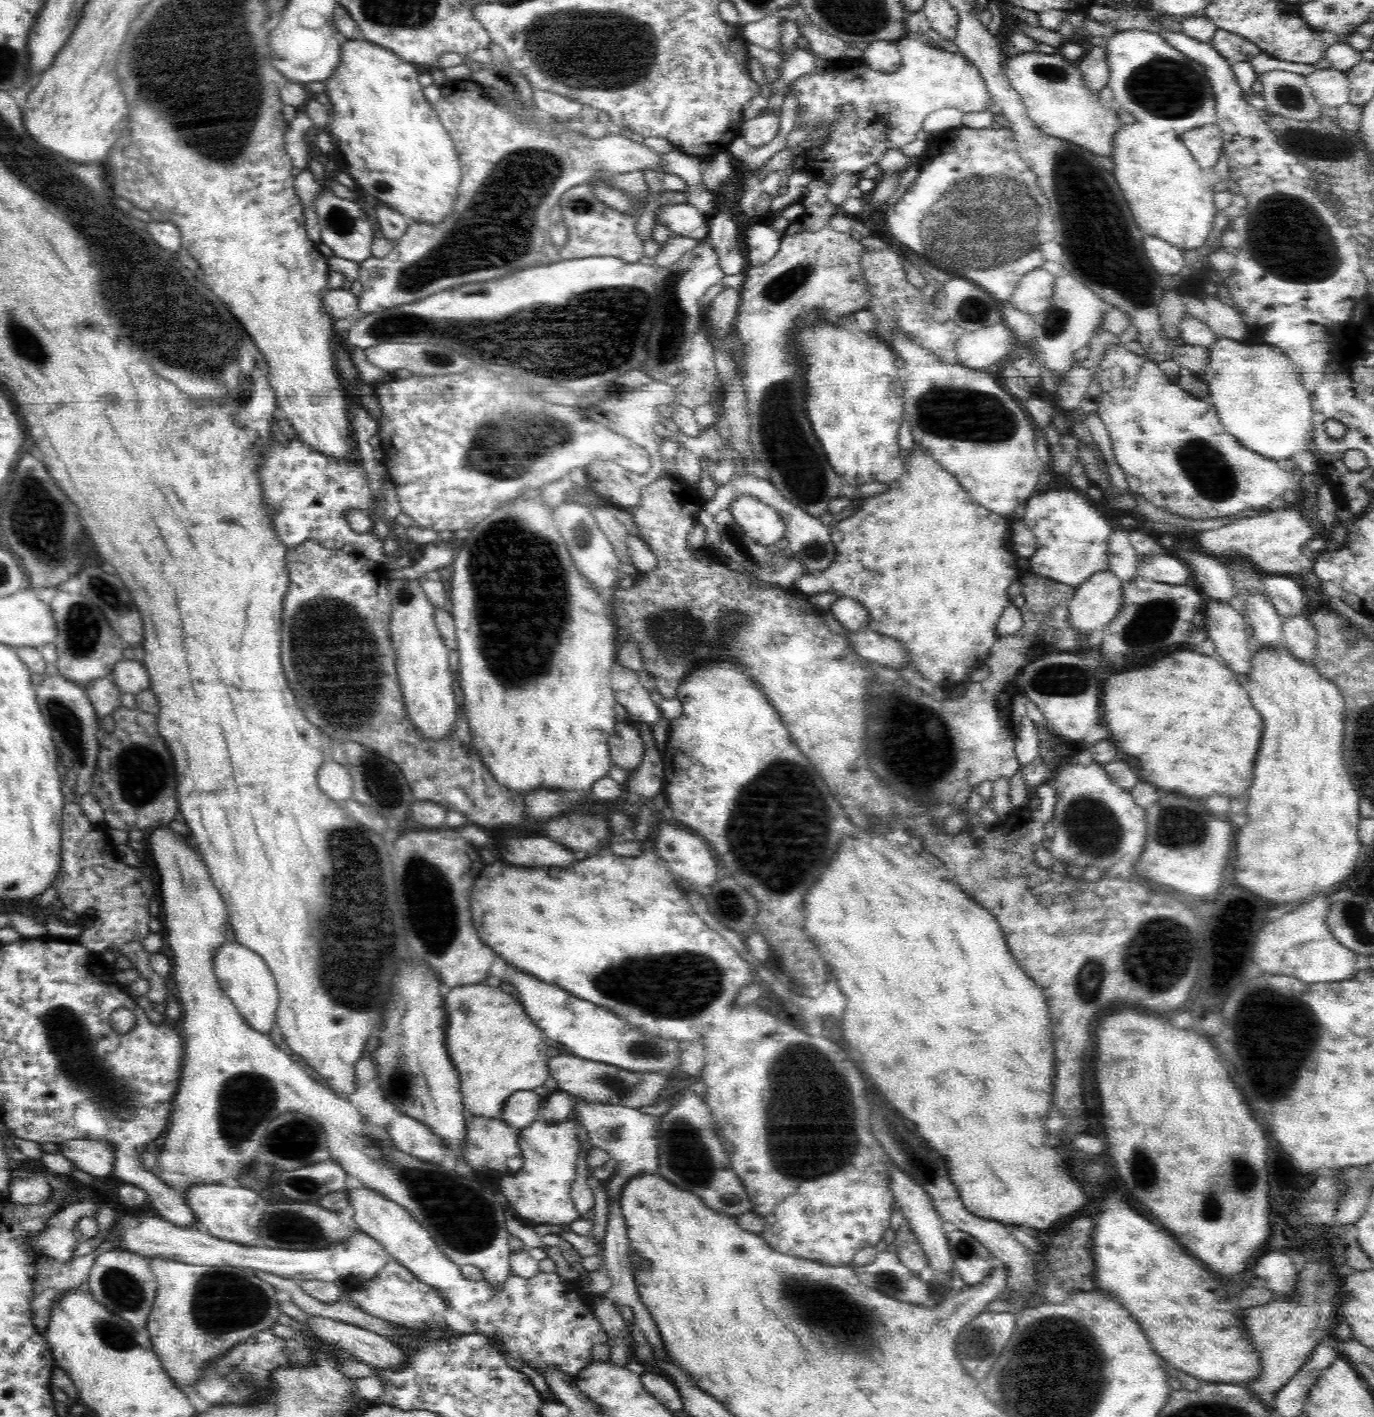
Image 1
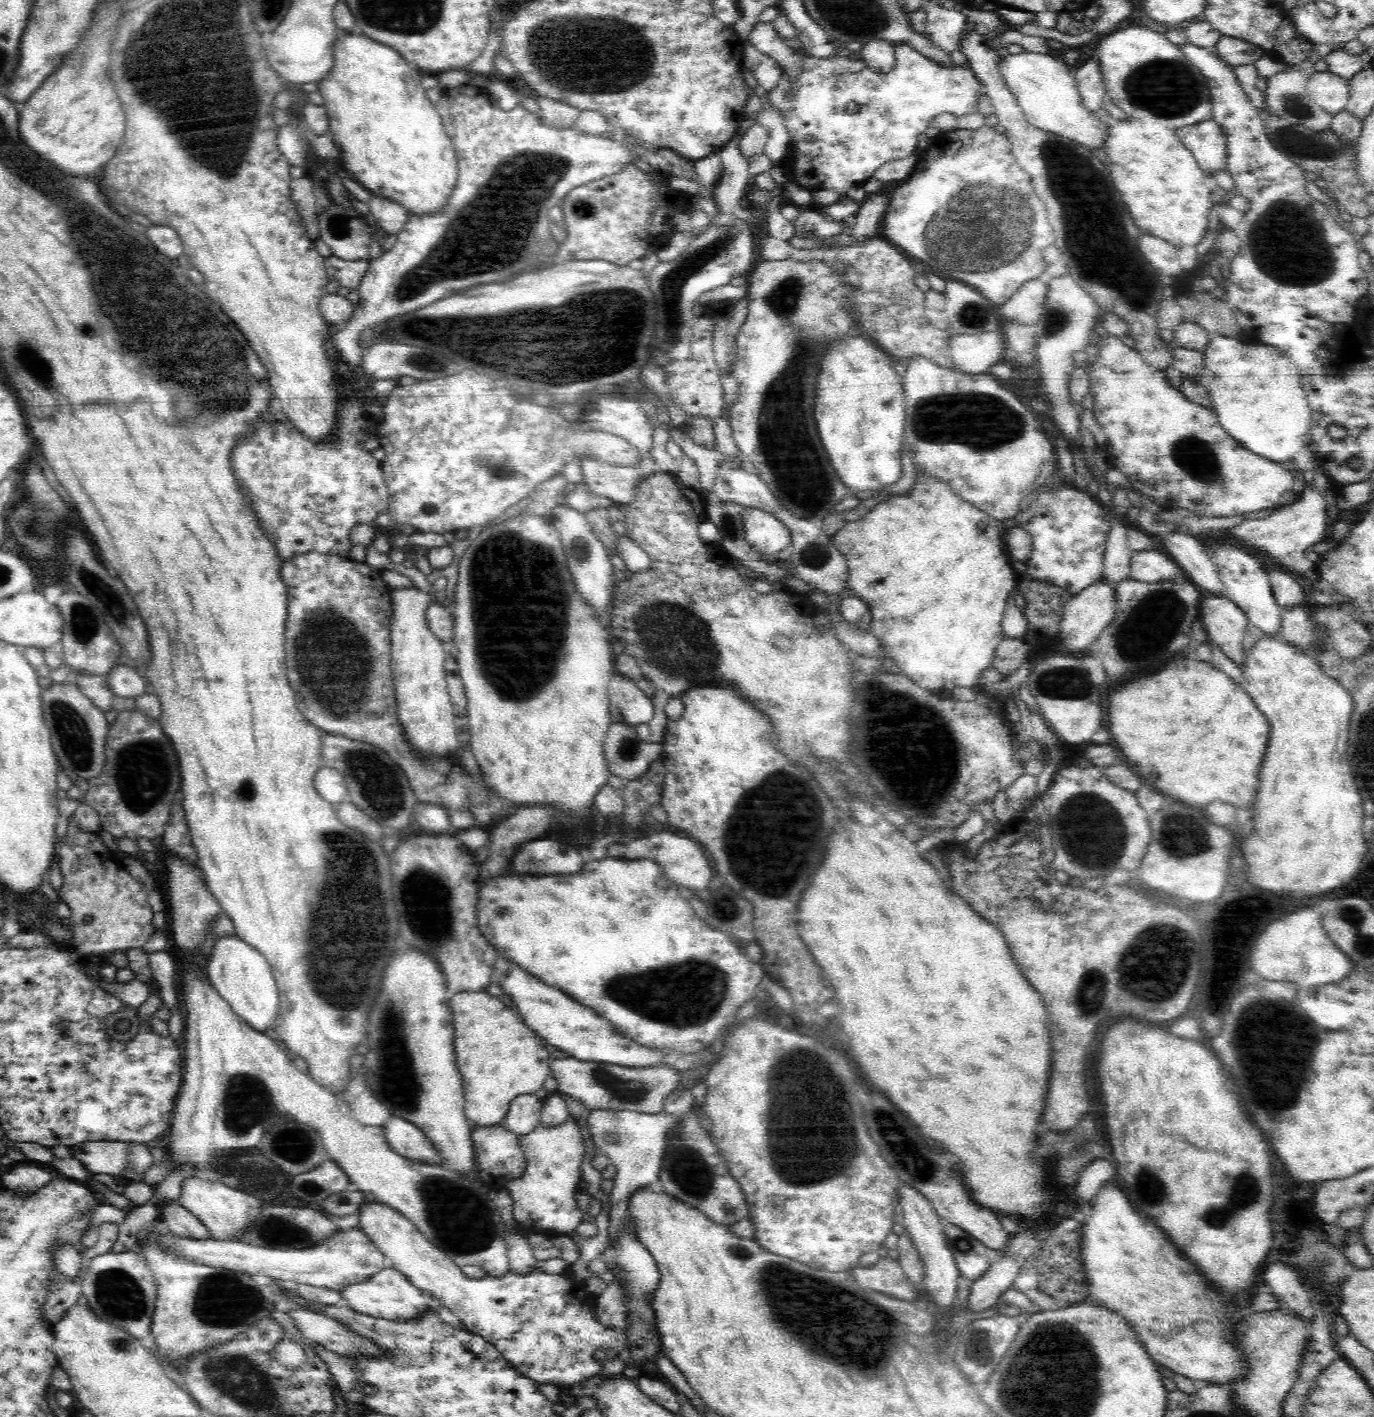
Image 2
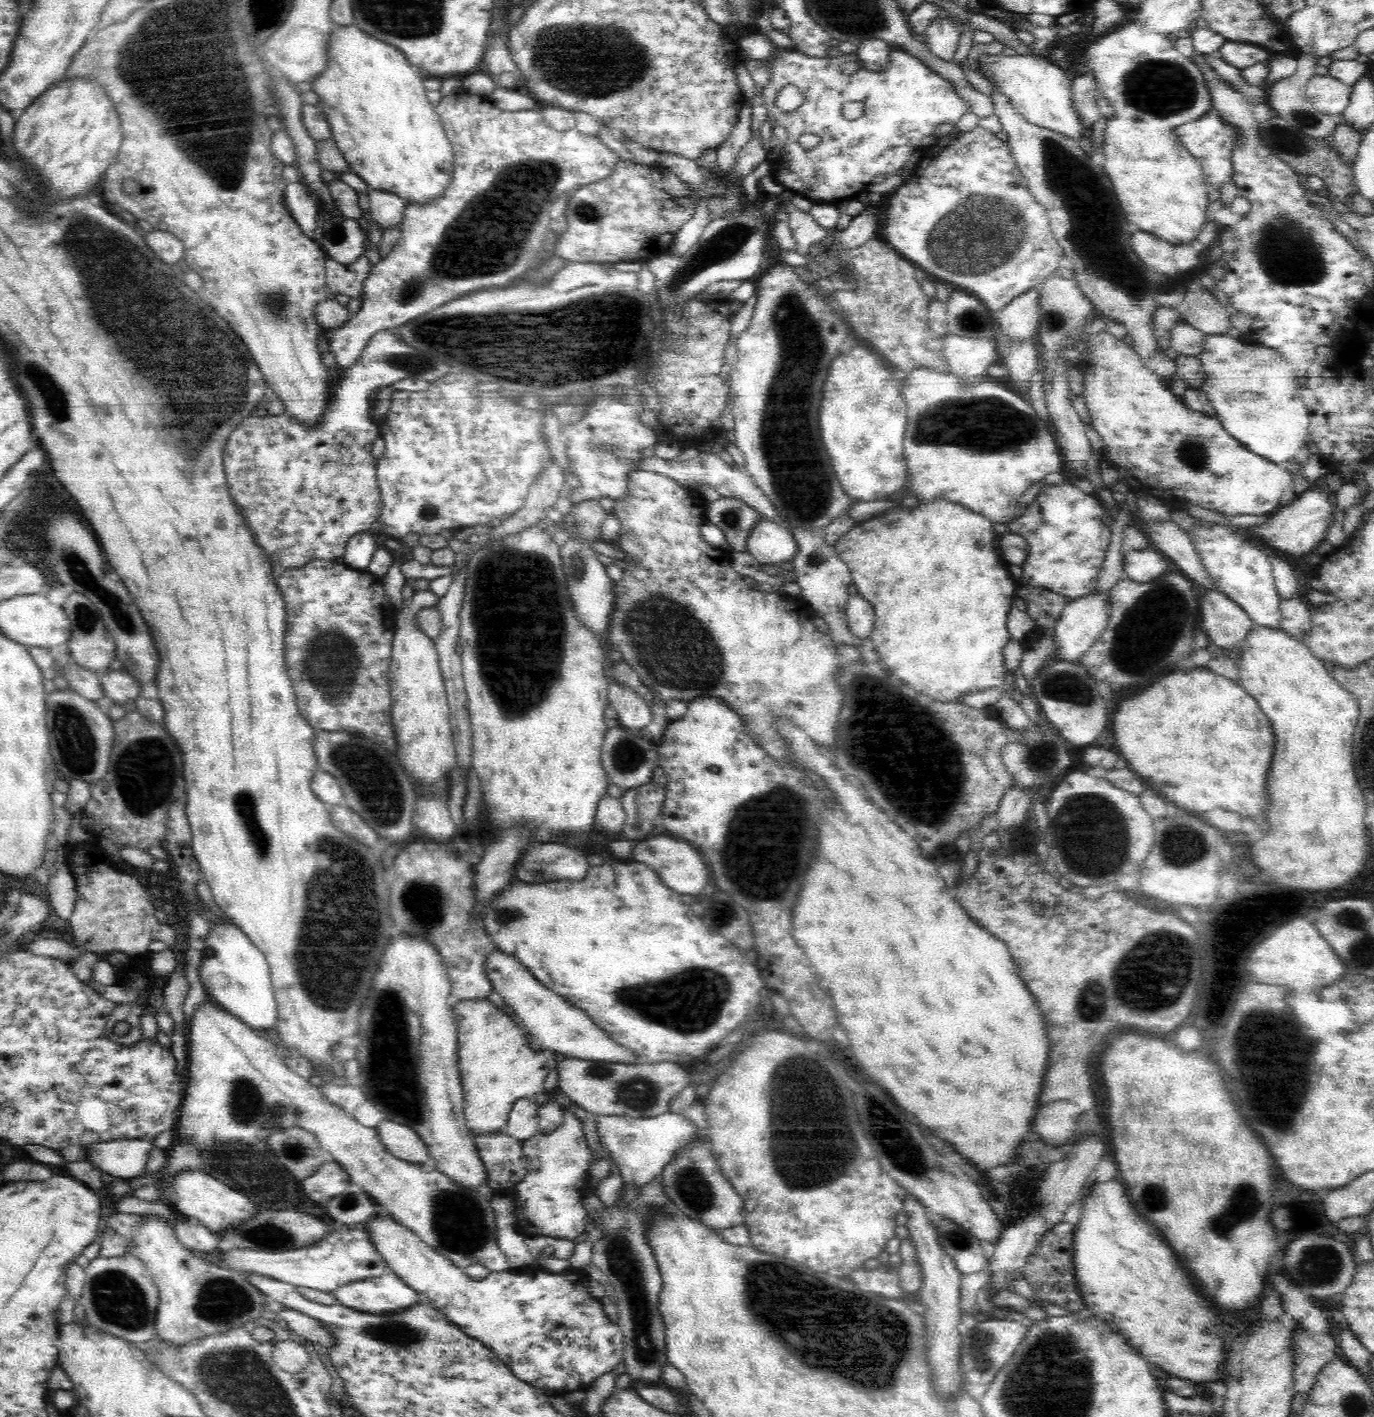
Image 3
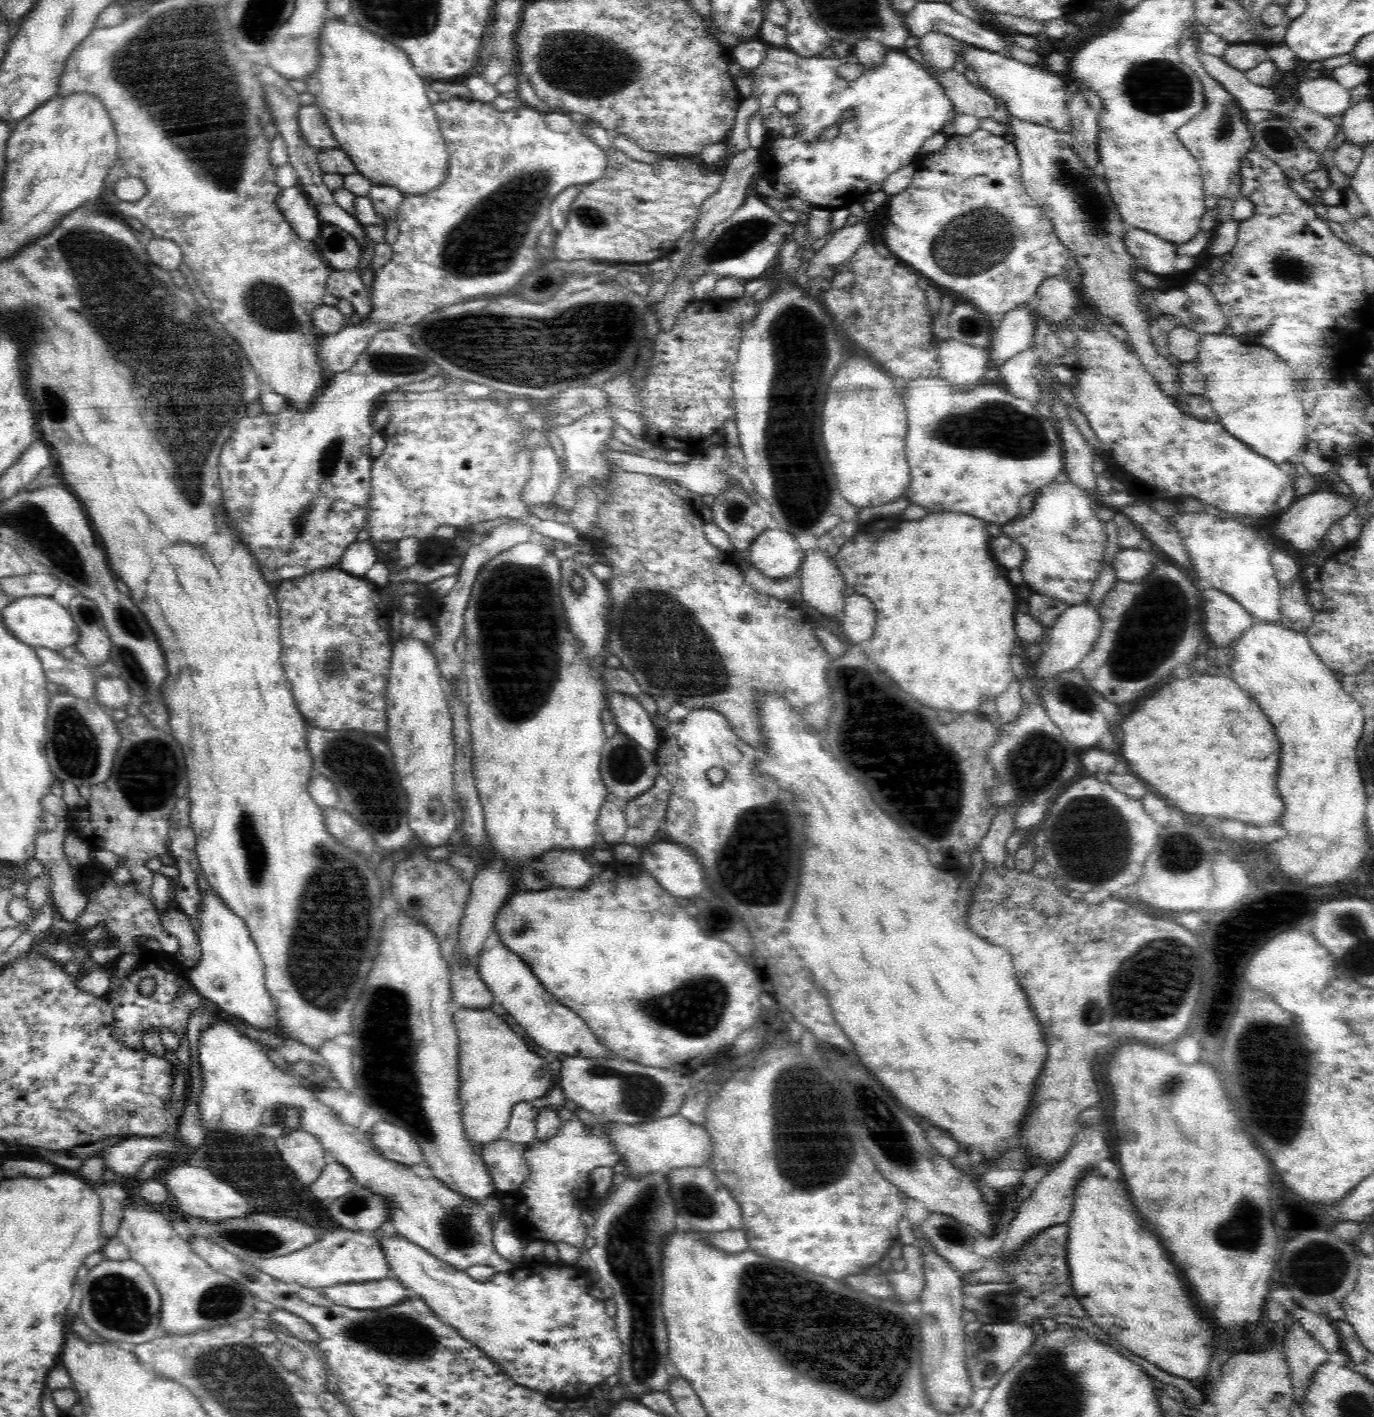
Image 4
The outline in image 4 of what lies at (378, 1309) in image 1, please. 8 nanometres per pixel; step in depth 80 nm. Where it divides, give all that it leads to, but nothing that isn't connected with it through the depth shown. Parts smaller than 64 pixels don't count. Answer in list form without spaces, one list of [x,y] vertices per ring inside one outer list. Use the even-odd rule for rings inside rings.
[[[392,1276],[364,1284],[340,1284],[318,1289],[318,1293],[328,1296],[336,1304],[364,1310],[392,1306],[408,1299],[405,1289],[400,1280]]]

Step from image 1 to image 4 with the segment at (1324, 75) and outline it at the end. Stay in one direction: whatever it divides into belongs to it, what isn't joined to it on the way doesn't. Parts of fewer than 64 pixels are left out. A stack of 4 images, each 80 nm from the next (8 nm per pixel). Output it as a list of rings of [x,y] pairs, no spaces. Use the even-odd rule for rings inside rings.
[[[1330,77],[1304,79],[1296,86],[1302,104],[1327,117],[1342,115],[1351,108],[1351,88],[1346,88]]]

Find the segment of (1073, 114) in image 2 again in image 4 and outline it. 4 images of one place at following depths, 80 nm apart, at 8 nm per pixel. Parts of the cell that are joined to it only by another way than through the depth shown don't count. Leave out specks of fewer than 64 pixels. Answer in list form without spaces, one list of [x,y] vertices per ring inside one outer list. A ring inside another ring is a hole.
[[[958,43],[955,51],[961,52],[961,58],[966,68],[974,70],[978,76],[978,84],[988,88],[993,97],[1001,98],[1008,107],[1008,111],[1022,120],[1046,125],[1057,131],[1069,132],[1071,120],[1067,113],[1066,101],[1067,83],[1055,72],[1047,70],[1042,63],[1030,66],[1018,62],[1004,53],[990,52],[989,50],[974,47],[968,43]]]

